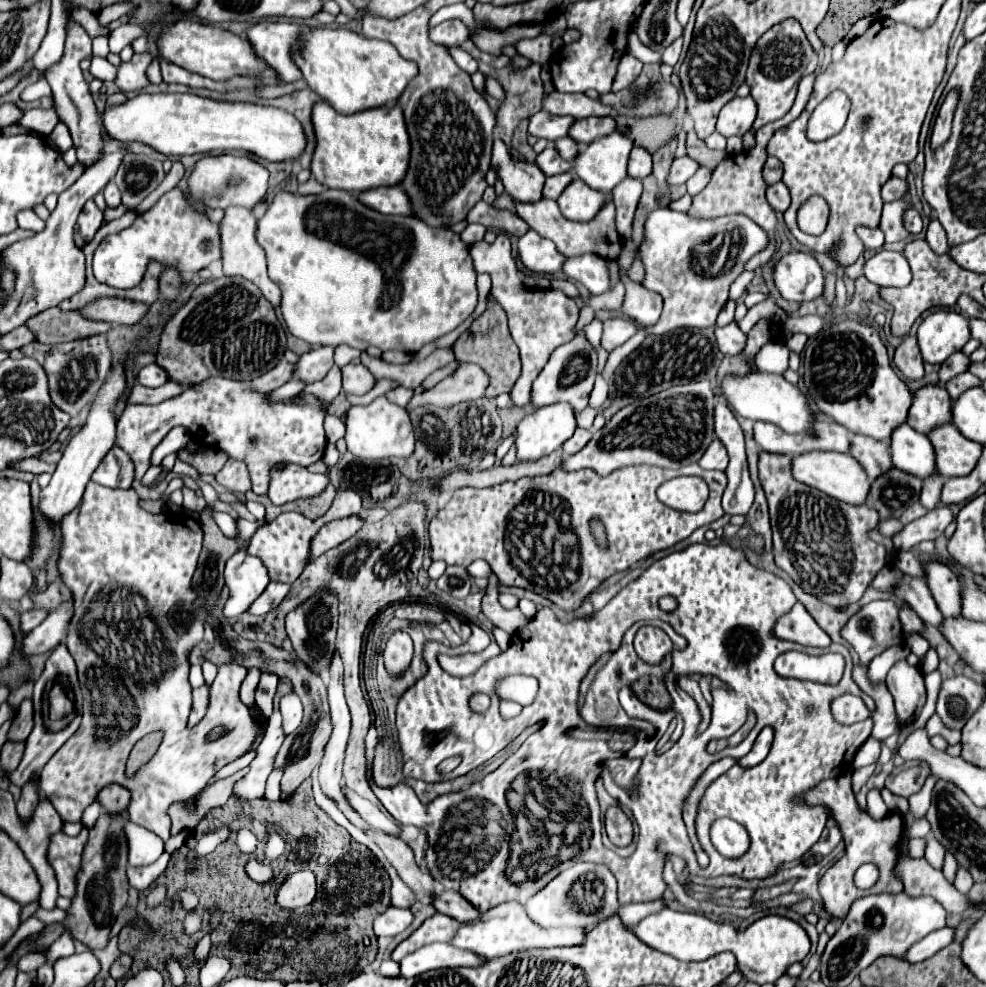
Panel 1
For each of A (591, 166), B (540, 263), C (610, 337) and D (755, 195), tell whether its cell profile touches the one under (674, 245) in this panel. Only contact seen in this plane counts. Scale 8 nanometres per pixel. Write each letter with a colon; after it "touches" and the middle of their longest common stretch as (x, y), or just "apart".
A: apart
B: apart
C: touches (625, 341)
D: touches (747, 218)

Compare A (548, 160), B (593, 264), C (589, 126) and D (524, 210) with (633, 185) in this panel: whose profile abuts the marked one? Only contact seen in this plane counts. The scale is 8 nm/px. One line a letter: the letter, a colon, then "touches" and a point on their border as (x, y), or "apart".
A: apart
B: apart
C: apart
D: touches (614, 218)

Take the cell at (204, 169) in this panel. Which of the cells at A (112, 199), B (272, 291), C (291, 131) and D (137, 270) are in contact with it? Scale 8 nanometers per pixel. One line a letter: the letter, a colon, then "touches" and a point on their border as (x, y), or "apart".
A: apart
B: touches (238, 206)
C: touches (225, 153)
D: touches (192, 201)

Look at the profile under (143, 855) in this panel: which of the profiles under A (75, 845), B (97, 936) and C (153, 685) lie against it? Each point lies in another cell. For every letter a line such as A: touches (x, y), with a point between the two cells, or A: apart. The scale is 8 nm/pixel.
A: apart
B: touches (127, 841)
C: touches (147, 830)

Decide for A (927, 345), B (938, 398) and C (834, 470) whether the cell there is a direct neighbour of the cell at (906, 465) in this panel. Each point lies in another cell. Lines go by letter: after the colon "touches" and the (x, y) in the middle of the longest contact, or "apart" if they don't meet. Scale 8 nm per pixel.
A: apart
B: touches (915, 430)
C: apart

